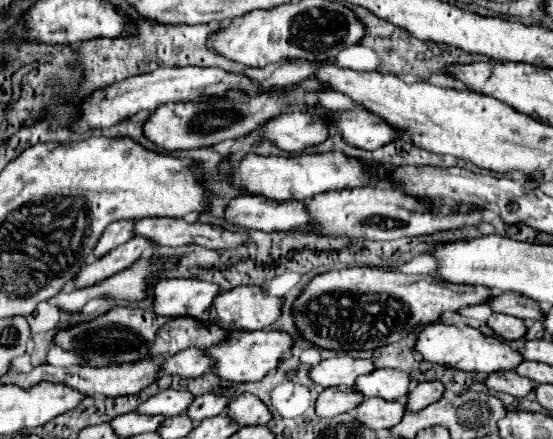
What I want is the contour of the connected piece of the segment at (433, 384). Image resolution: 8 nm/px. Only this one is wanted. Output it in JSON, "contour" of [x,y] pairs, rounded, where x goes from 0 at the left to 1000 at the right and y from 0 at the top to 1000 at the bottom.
{"contour":[[[767,868],[756,872],[741,895],[738,895],[738,918],[734,932],[738,936],[763,936],[767,927],[774,927],[778,918],[792,913],[803,895],[803,877],[796,868]]]}

